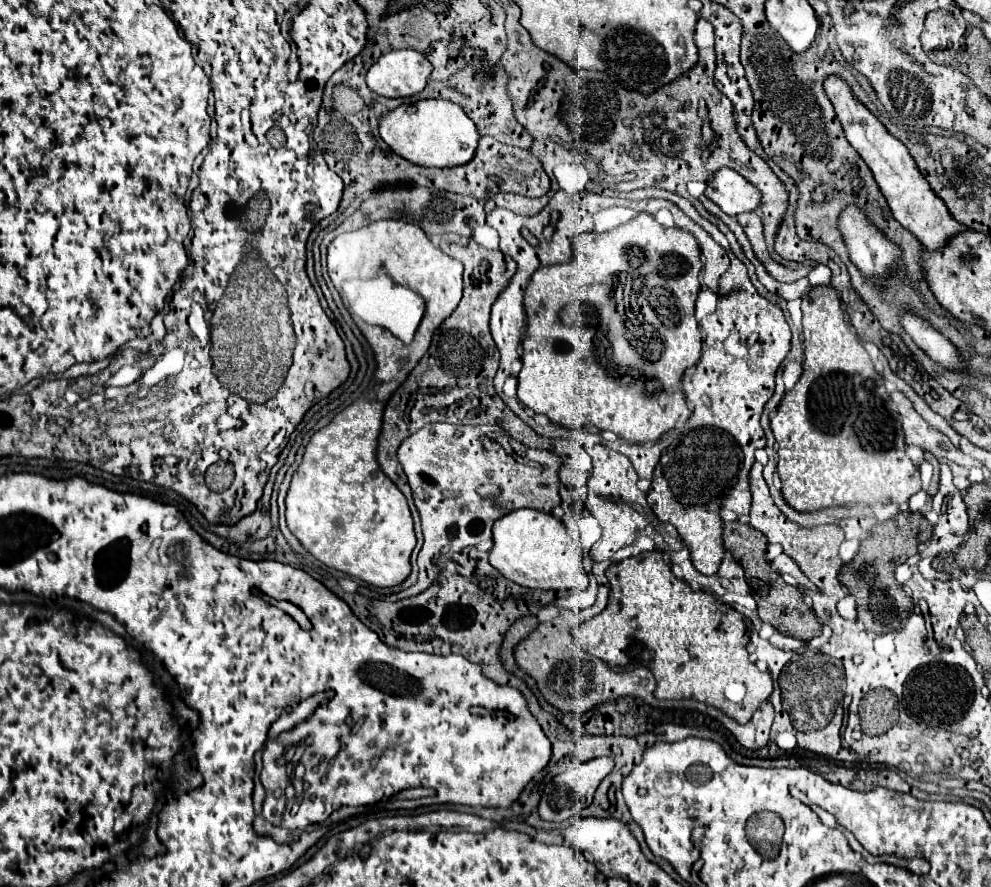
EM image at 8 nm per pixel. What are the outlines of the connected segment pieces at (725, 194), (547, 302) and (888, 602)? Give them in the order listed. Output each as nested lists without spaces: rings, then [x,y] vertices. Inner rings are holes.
[[[721,168],[719,172],[715,172],[713,180],[707,182],[705,196],[729,216],[755,212],[761,206],[761,192],[739,172],[729,168]]]
[[[643,212],[637,218],[633,218],[631,222],[623,224],[611,232],[601,232],[601,234],[585,232],[585,234],[577,236],[573,242],[573,248],[575,248],[575,254],[573,254],[571,262],[565,262],[559,266],[539,268],[529,280],[529,286],[525,292],[527,332],[525,332],[525,338],[521,342],[523,344],[523,354],[521,354],[523,368],[517,376],[517,380],[519,380],[517,398],[525,406],[529,406],[535,414],[545,414],[551,422],[565,426],[567,429],[579,428],[575,430],[581,430],[581,432],[585,430],[587,434],[588,432],[601,434],[603,430],[611,430],[627,442],[655,442],[665,432],[675,428],[677,422],[685,422],[691,414],[691,410],[687,408],[685,396],[679,390],[679,380],[681,380],[683,372],[699,360],[701,342],[703,342],[697,320],[695,320],[695,298],[697,298],[697,292],[701,288],[699,280],[697,280],[699,270],[701,270],[697,240],[681,228],[661,226],[651,214]]]
[[[899,512],[887,522],[875,526],[871,534],[861,542],[861,548],[855,554],[855,558],[841,568],[839,580],[857,598],[857,614],[867,630],[877,634],[893,632],[901,628],[901,624],[911,614],[913,600],[905,594],[903,586],[897,584],[895,580],[893,574],[895,560],[905,562],[909,556],[913,556],[917,552],[917,546],[931,538],[931,530],[933,526],[925,516],[917,512]]]

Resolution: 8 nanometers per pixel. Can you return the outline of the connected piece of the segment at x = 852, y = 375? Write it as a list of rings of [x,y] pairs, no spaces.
[[[815,286],[803,296],[803,374],[793,390],[787,390],[775,416],[771,430],[779,444],[777,474],[781,478],[781,494],[797,512],[813,512],[827,506],[843,504],[903,504],[921,490],[921,474],[905,454],[905,436],[899,414],[889,400],[885,380],[875,370],[867,350],[863,348],[855,328],[847,322],[839,292],[833,286]]]

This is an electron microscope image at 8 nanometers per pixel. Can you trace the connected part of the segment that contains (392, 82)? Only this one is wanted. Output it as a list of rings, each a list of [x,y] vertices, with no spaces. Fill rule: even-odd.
[[[391,50],[367,70],[365,80],[379,96],[405,98],[425,88],[431,70],[431,62],[417,50]]]

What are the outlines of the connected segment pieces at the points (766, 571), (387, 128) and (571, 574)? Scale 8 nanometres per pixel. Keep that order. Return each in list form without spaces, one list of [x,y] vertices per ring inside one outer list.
[[[725,522],[723,524],[723,540],[725,540],[725,550],[729,550],[733,556],[741,556],[739,562],[745,568],[745,578],[747,578],[747,584],[751,588],[751,596],[757,602],[757,614],[763,622],[771,624],[773,628],[777,628],[783,634],[789,634],[789,636],[805,640],[805,642],[809,642],[811,638],[821,634],[821,626],[817,622],[817,616],[803,602],[801,590],[795,586],[789,586],[781,578],[781,574],[777,574],[769,566],[769,562],[765,558],[767,538],[763,536],[763,532],[759,532],[751,526],[745,526],[741,522]]]
[[[443,98],[419,100],[415,104],[401,104],[399,108],[381,116],[379,134],[387,146],[401,158],[419,166],[461,166],[467,164],[479,146],[479,130],[459,104]]]
[[[515,510],[493,524],[491,564],[511,582],[535,590],[585,590],[589,584],[583,568],[581,540],[569,536],[565,524],[553,514],[539,510]]]

